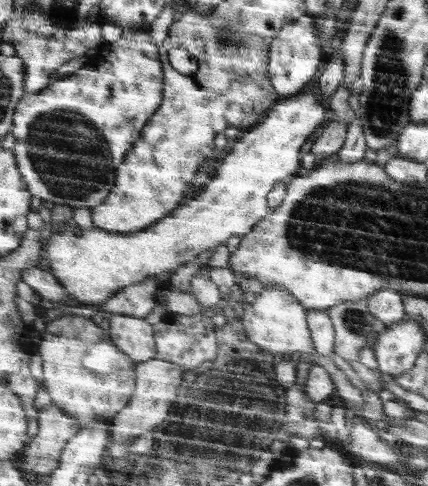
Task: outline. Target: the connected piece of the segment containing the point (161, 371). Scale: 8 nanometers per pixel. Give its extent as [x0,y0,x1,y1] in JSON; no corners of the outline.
[112,359,183,444]

